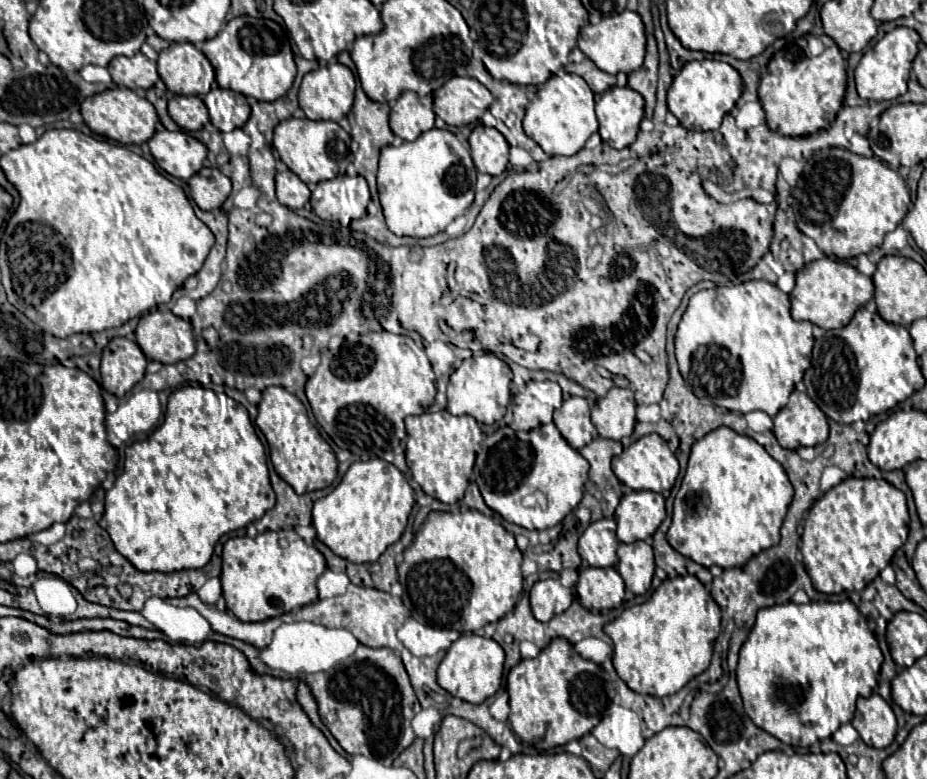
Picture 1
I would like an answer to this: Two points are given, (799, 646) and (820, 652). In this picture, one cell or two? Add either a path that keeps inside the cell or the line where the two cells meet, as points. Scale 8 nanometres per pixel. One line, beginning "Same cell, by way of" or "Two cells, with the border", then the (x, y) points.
Same cell, by way of (808, 657), (823, 657)

